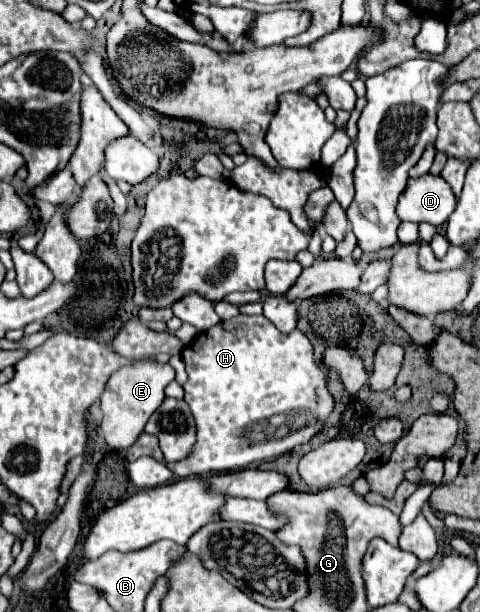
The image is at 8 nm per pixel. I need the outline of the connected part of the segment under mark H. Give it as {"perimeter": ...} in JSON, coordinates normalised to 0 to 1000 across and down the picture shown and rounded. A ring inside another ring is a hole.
{"perimeter":[[[492,515],[488,521],[458,525],[450,534],[421,541],[383,567],[379,590],[392,609],[392,623],[383,626],[383,655],[396,662],[408,688],[408,724],[392,750],[346,757],[371,783],[492,770],[521,757],[583,747],[617,727],[642,724],[650,711],[671,701],[696,665],[696,652],[679,636],[683,606],[671,593],[658,593],[646,554],[621,538],[600,547],[583,547],[583,541],[550,515]]]}

